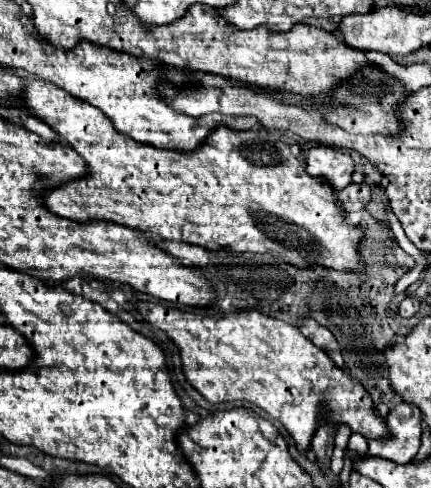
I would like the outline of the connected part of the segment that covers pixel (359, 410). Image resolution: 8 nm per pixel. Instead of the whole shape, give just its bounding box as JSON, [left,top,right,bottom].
[107,285,387,453]

